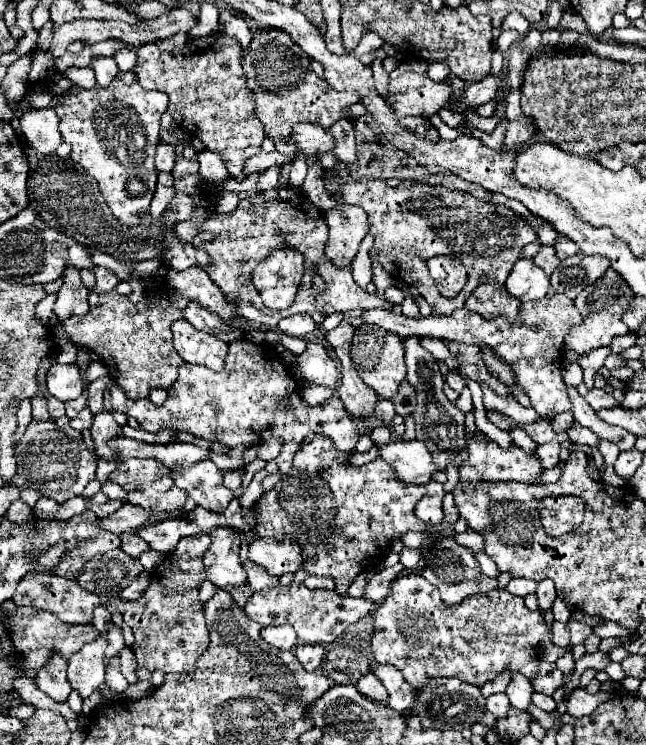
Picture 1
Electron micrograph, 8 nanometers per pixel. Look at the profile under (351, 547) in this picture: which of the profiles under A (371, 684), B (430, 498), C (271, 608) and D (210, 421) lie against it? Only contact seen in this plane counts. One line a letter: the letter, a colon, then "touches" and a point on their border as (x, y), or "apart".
A: apart
B: touches (416, 514)
C: touches (339, 594)
D: touches (319, 434)

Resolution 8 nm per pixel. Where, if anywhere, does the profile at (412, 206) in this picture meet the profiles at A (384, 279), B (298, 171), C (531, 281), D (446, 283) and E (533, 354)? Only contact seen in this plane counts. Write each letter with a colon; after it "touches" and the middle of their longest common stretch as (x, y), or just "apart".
A: touches (386, 269)
B: apart
C: touches (510, 270)
D: touches (444, 254)
E: touches (447, 314)

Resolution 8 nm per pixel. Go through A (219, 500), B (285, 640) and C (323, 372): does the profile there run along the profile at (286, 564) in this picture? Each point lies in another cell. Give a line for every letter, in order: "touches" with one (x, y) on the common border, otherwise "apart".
A: apart
B: apart
C: apart

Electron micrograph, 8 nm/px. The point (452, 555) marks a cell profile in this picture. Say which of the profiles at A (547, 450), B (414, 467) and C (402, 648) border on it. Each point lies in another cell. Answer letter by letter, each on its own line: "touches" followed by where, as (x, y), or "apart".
A: apart
B: apart
C: touches (457, 603)

